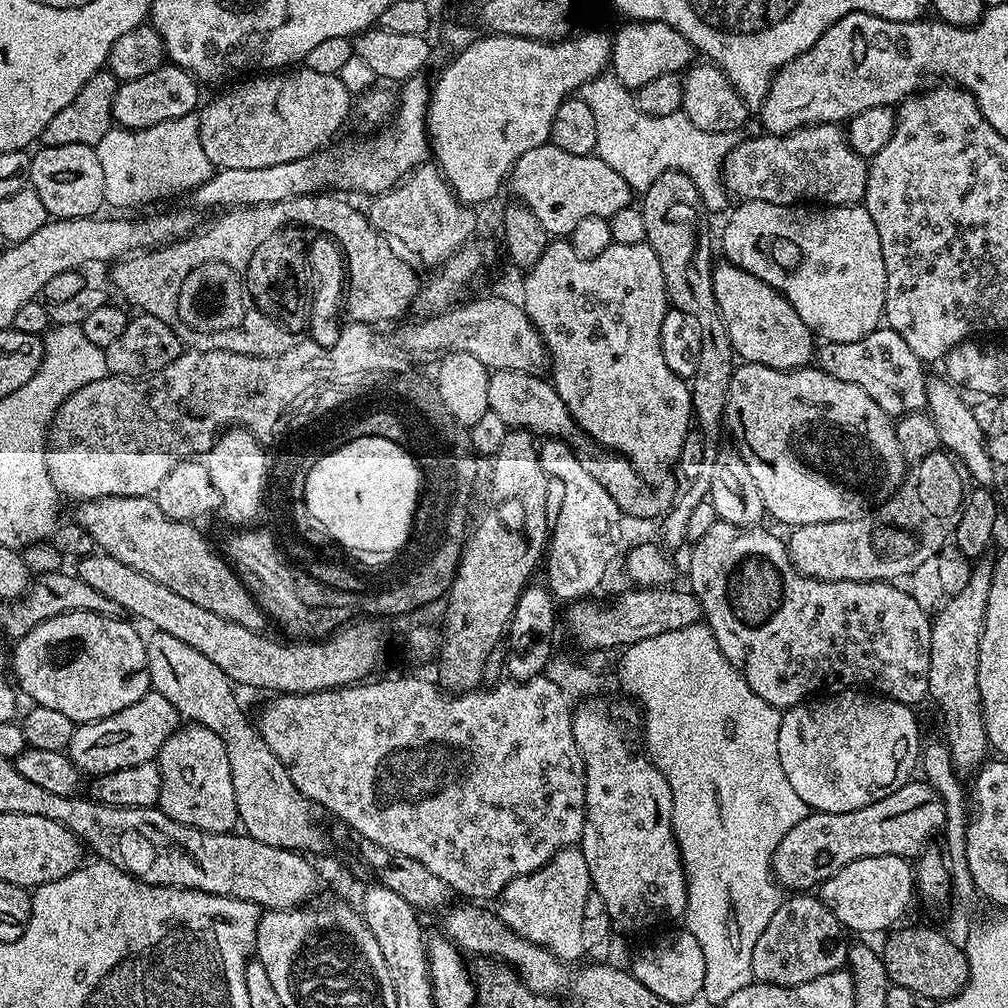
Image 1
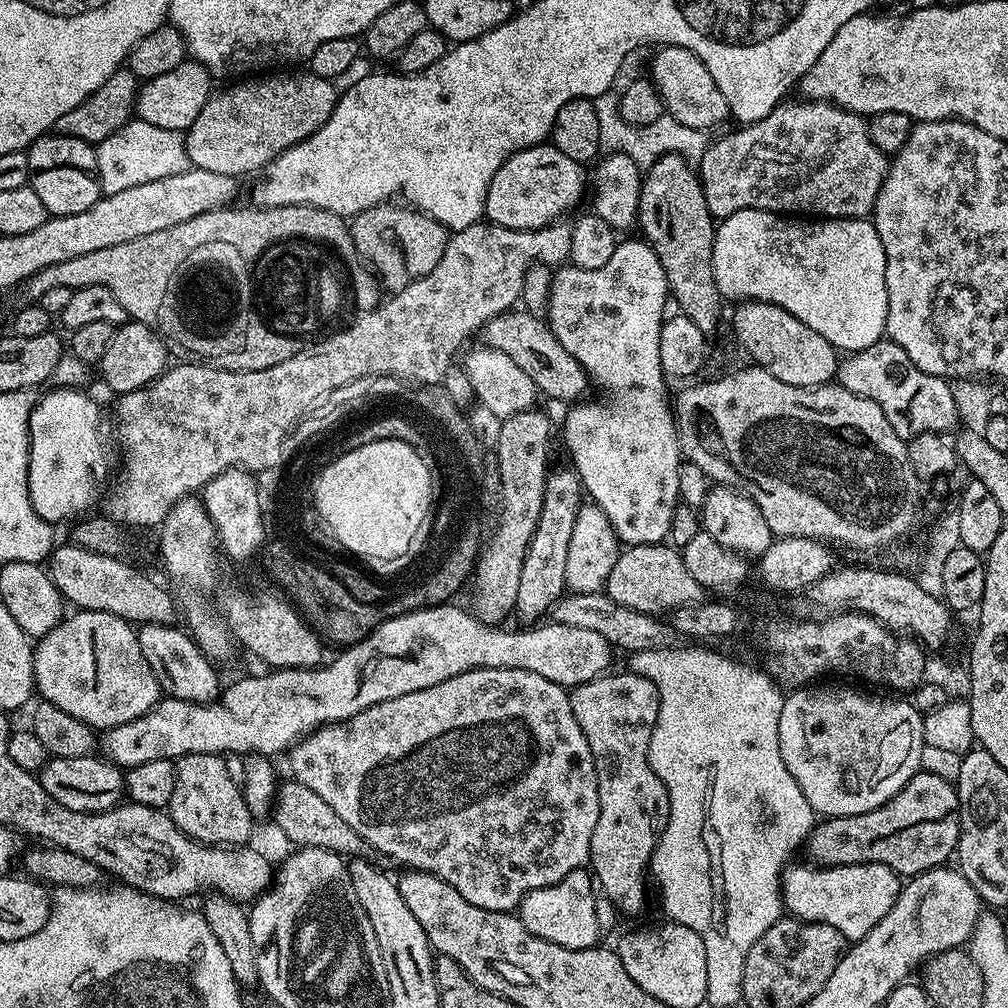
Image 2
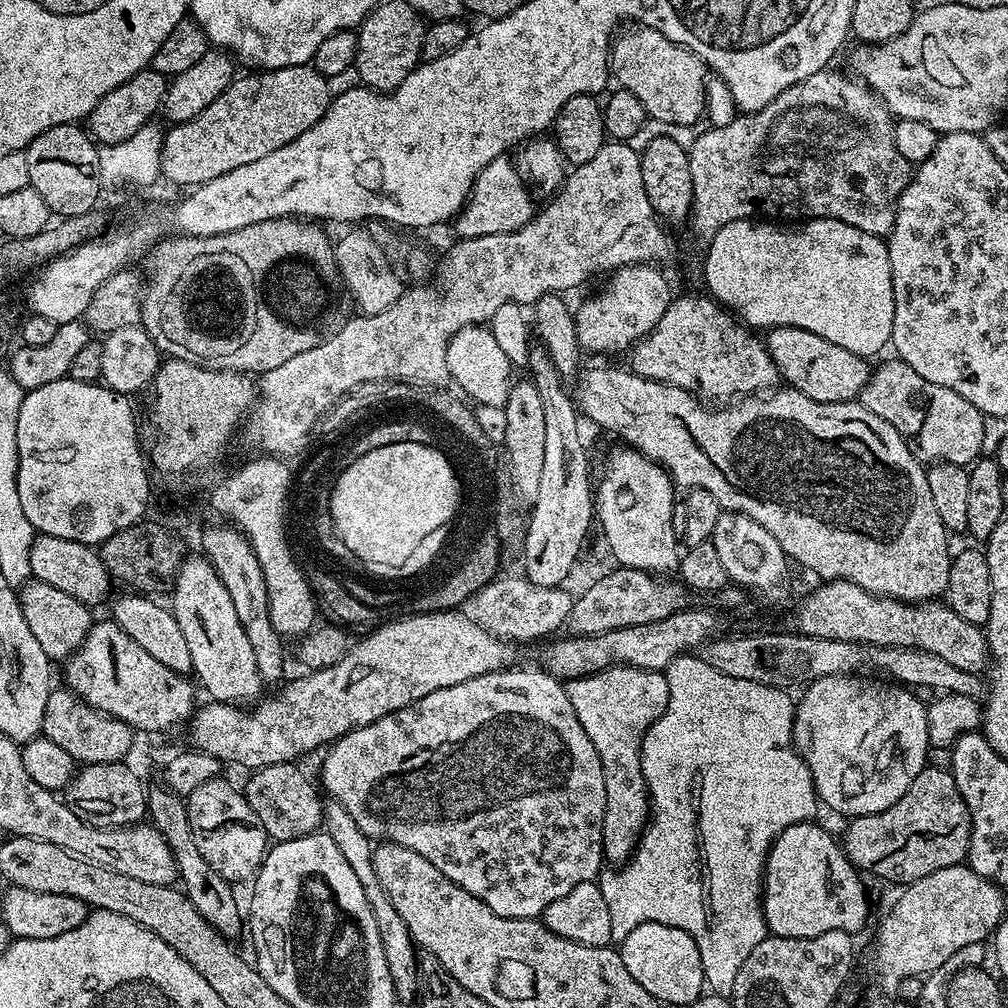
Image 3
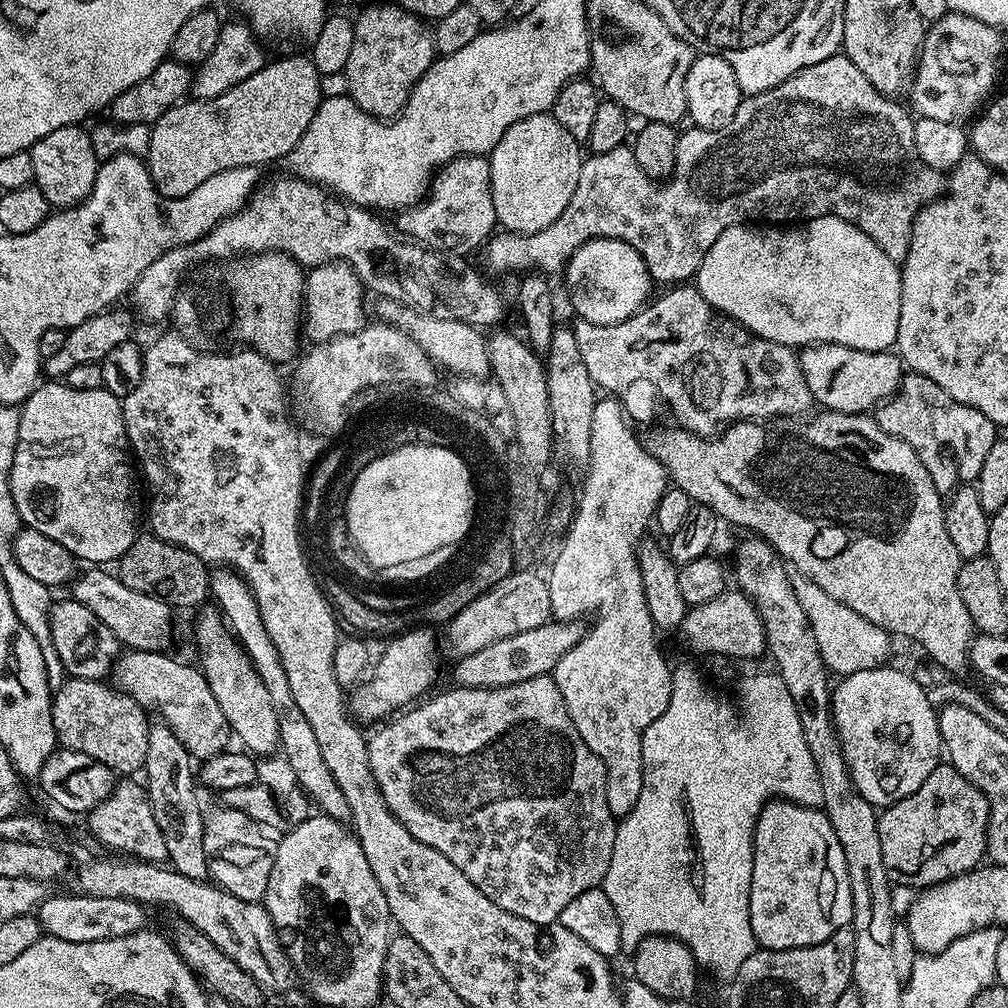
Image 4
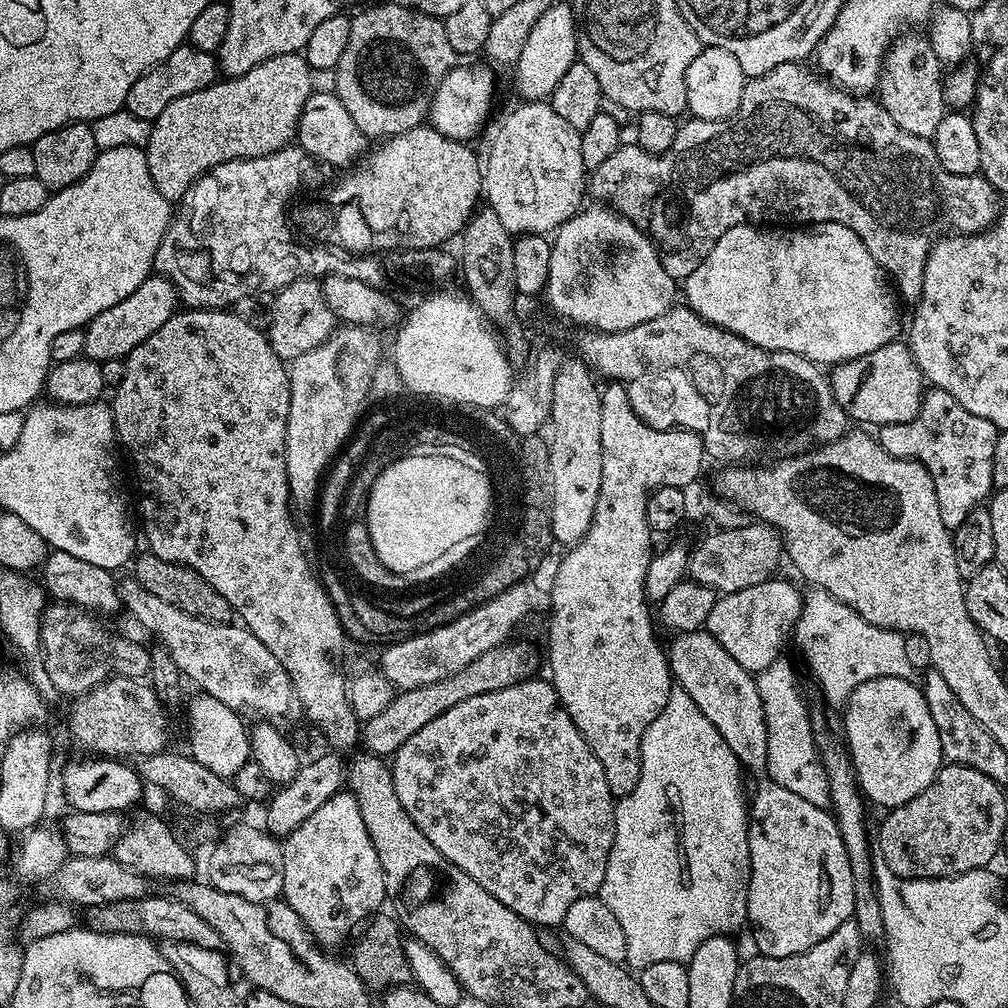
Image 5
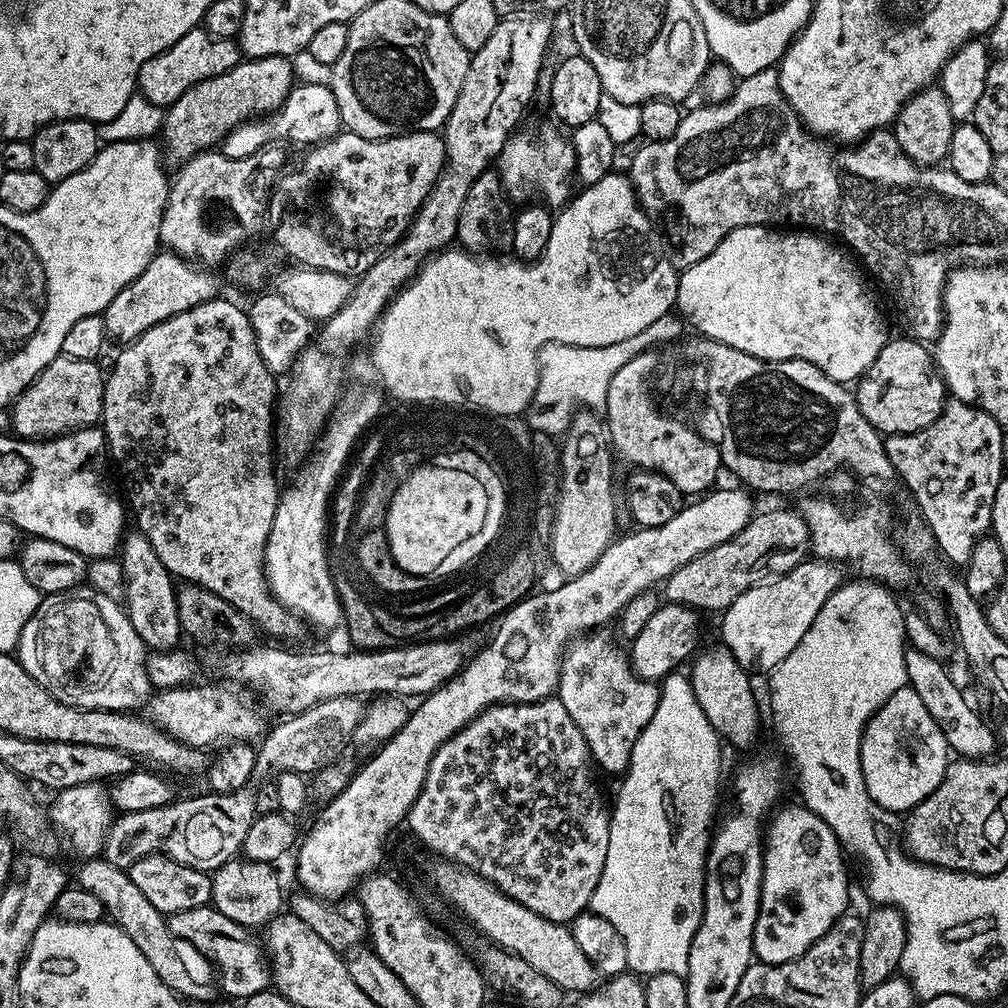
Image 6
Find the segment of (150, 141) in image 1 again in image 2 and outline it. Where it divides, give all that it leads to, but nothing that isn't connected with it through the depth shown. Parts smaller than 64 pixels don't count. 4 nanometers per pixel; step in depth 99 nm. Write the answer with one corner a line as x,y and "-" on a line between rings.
139,118
129,120
126,127
110,134
95,149
96,173
100,175
100,191
104,194
118,194
118,190
130,190
130,186
142,186
142,182
173,176
189,167
181,133
150,126
150,122

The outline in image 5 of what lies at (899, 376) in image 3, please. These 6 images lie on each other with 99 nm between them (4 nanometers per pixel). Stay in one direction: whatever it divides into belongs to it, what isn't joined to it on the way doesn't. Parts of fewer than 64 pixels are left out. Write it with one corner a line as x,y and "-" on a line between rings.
934,387
925,391
918,414
910,418
910,422
882,424
878,428
878,439
885,450
898,458
917,460
928,471
934,482
934,494
938,494
942,522
950,530
960,528
966,518
993,495
997,435
998,429
986,422
986,418
970,414
970,410
958,406
946,390

